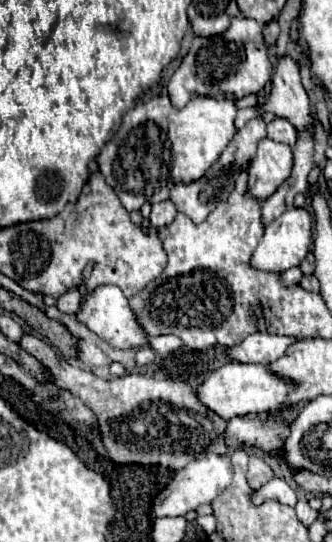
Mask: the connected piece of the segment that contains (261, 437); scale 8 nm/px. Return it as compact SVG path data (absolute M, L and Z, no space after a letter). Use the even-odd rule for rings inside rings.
M243 418L227 420L225 428L225 444L229 450L243 448L243 446L259 446L269 452L281 450L281 438L289 434L289 422L267 420L267 422L253 422Z

